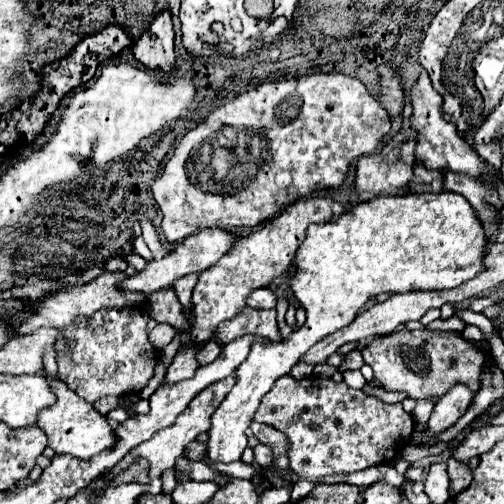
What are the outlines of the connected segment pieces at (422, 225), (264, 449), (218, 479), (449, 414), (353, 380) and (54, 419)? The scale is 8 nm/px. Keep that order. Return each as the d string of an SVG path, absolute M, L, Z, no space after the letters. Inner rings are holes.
M456 192L380 196L362 202L352 212L340 214L326 224L312 224L296 252L296 276L290 288L306 308L306 324L288 340L256 342L248 358L236 370L236 386L212 414L206 456L210 462L236 462L248 446L246 430L262 396L274 382L288 374L294 364L324 336L348 326L370 296L380 292L400 294L418 290L448 290L472 280L484 270L488 238L476 220L472 206Z
M258 444L258 446L254 448L254 460L256 460L260 466L272 464L272 450L270 450L268 446L264 446L264 444Z
M178 458L176 472L186 472L186 474L190 474L190 478L196 480L196 482L212 480L212 482L216 482L220 488L230 482L230 476L226 476L226 474L222 474L222 472L218 472L218 470L202 464L202 462L190 462L190 460L186 460L186 458Z
M462 384L450 388L434 406L434 412L428 420L428 428L424 432L414 432L412 444L428 444L436 440L436 434L452 428L468 410L472 402L472 392Z
M347 370L342 375L344 382L351 388L362 389L367 382L361 372Z
M48 380L48 384L52 386L58 402L38 414L36 426L46 432L48 446L56 454L70 454L70 456L76 456L80 460L90 460L92 456L100 454L102 450L116 446L116 434L114 434L112 426L108 424L106 416L96 412L96 408L92 404L88 404L86 400L76 396L64 382Z

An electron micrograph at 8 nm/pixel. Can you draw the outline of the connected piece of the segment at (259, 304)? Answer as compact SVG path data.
M260 288L248 296L248 304L254 308L274 308L276 306L276 294L270 288Z

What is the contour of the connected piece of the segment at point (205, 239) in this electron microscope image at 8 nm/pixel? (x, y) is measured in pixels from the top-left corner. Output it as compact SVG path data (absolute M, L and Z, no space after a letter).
M210 228L210 230L202 230L198 234L192 234L188 236L184 242L180 242L168 256L160 258L160 260L152 260L148 262L148 266L142 270L142 272L136 272L134 276L130 276L128 280L124 280L120 284L120 288L124 290L132 290L132 292L156 292L156 290L162 290L162 288L168 288L172 286L178 278L186 276L186 274L192 274L192 272L204 272L208 270L210 266L214 266L222 256L226 256L228 250L232 250L232 244L238 242L240 238L234 234L234 232L228 232L228 230L222 230L222 228Z

